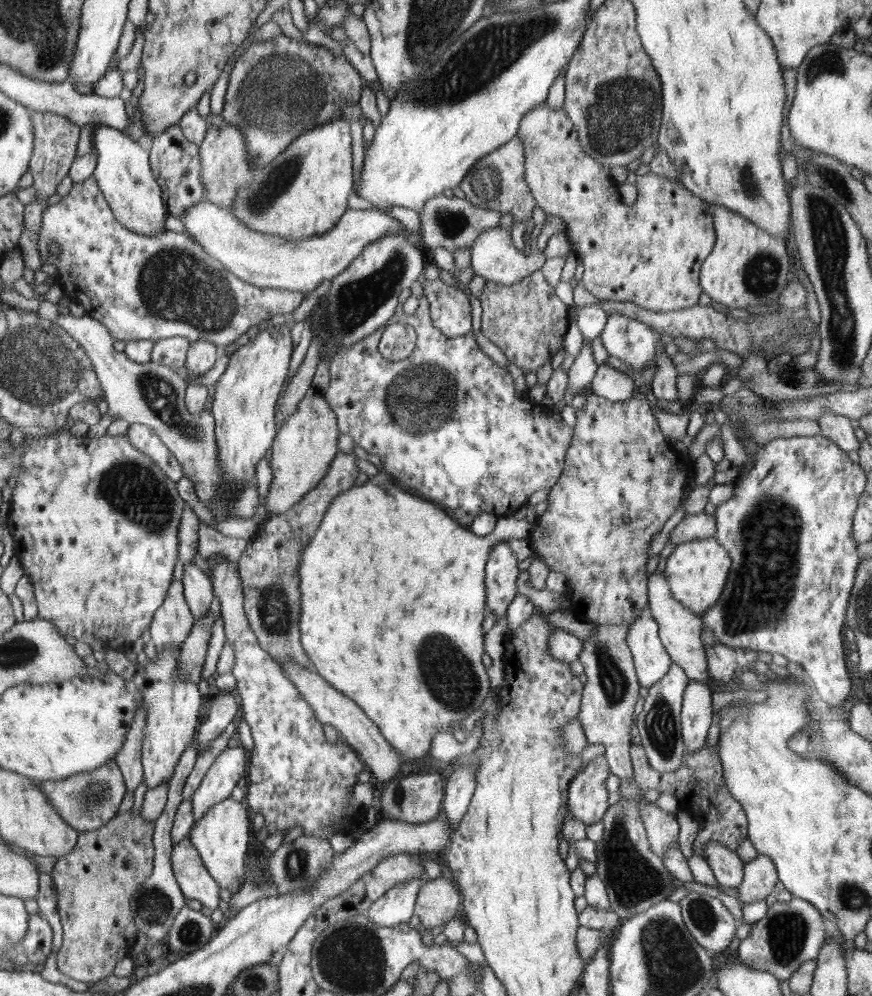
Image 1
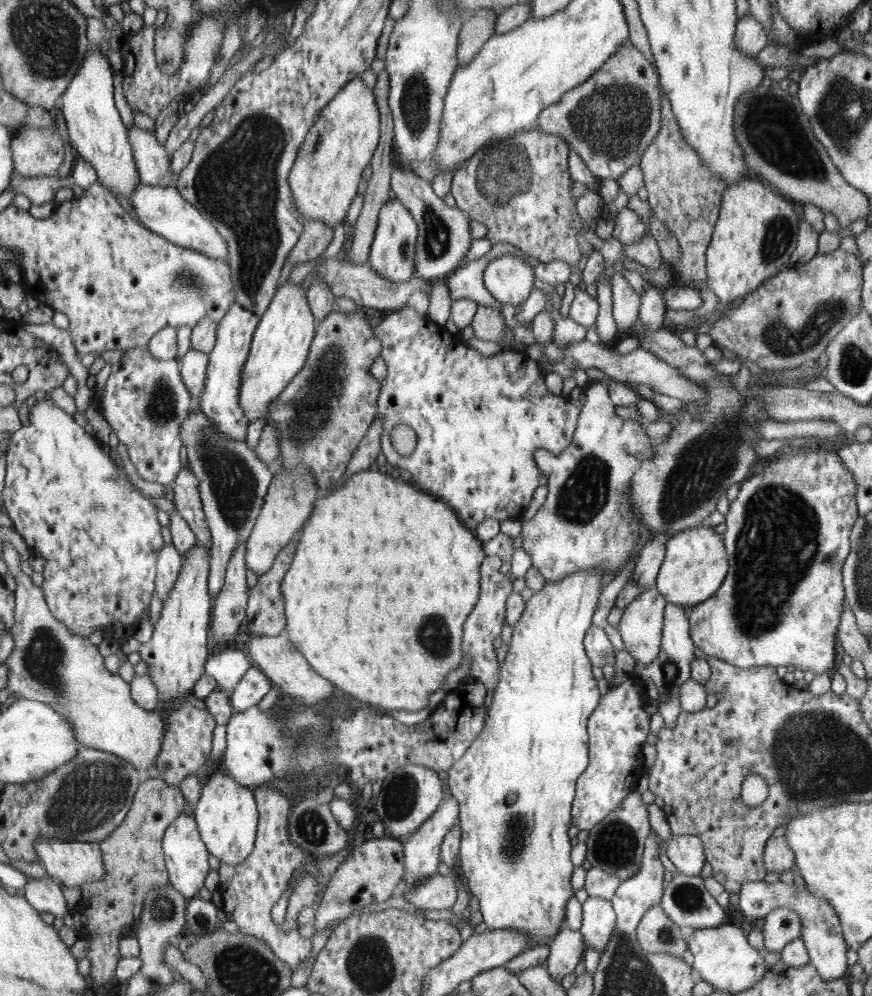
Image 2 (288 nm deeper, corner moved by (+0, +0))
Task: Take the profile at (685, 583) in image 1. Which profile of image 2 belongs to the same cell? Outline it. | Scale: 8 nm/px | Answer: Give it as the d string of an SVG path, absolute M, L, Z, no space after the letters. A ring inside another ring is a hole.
M697 526L685 532L679 532L665 542L665 558L661 562L661 568L655 580L657 582L655 590L669 604L677 604L691 610L697 604L713 598L713 594L723 584L727 572L729 572L729 560L727 560L727 550L721 534L715 534L713 528Z

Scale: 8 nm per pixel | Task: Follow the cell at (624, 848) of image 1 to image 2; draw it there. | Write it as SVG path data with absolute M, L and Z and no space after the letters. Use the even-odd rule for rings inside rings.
M629 792L627 798L613 810L609 812L599 824L595 824L589 830L589 836L585 840L587 846L587 862L591 868L605 870L611 874L611 878L619 878L619 884L625 882L625 876L633 876L641 864L643 850L645 850L645 840L649 838L649 822L647 822L647 804L641 802L641 796L637 792Z

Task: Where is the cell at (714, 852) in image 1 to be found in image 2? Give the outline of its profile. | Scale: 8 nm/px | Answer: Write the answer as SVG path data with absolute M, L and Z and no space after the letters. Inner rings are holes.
M743 882L741 892L739 892L739 910L751 924L753 920L765 918L769 912L777 908L791 908L797 912L797 918L801 920L801 940L807 948L809 954L809 964L815 966L817 974L827 980L841 980L847 978L849 966L847 966L847 944L843 940L843 930L839 926L839 920L835 916L835 908L823 898L817 898L809 888L803 888L797 892L797 886L785 884L785 882L775 882L775 884L765 884L765 882Z

